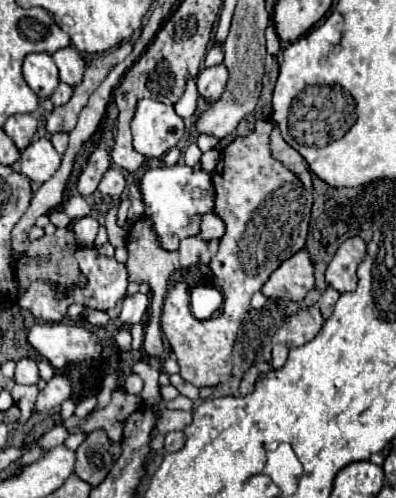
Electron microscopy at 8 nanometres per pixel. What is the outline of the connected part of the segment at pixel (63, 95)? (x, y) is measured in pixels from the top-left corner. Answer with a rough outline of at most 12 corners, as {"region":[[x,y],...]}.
{"region":[[60,84],[52,94],[54,106],[62,106],[72,98],[74,88]]}

